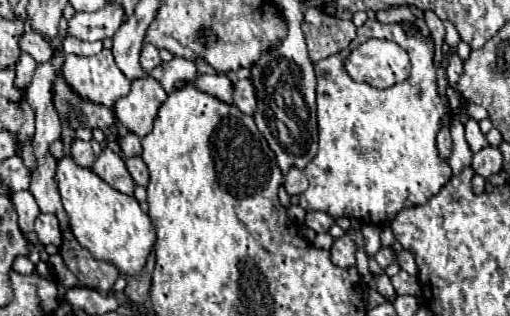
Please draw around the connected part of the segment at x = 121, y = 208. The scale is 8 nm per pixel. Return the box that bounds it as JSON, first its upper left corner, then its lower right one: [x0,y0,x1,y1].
[54,155,156,275]

